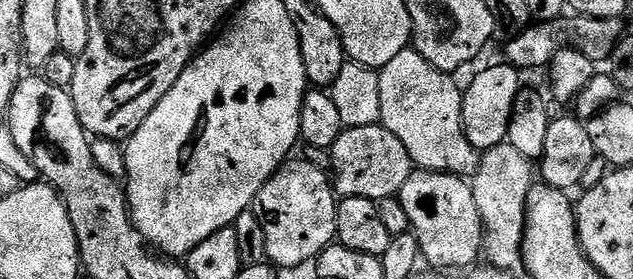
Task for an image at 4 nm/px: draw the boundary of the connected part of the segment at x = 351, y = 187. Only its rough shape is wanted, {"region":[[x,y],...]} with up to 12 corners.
{"region":[[382,125],[344,129],[329,152],[343,197],[396,198],[413,170]]}

